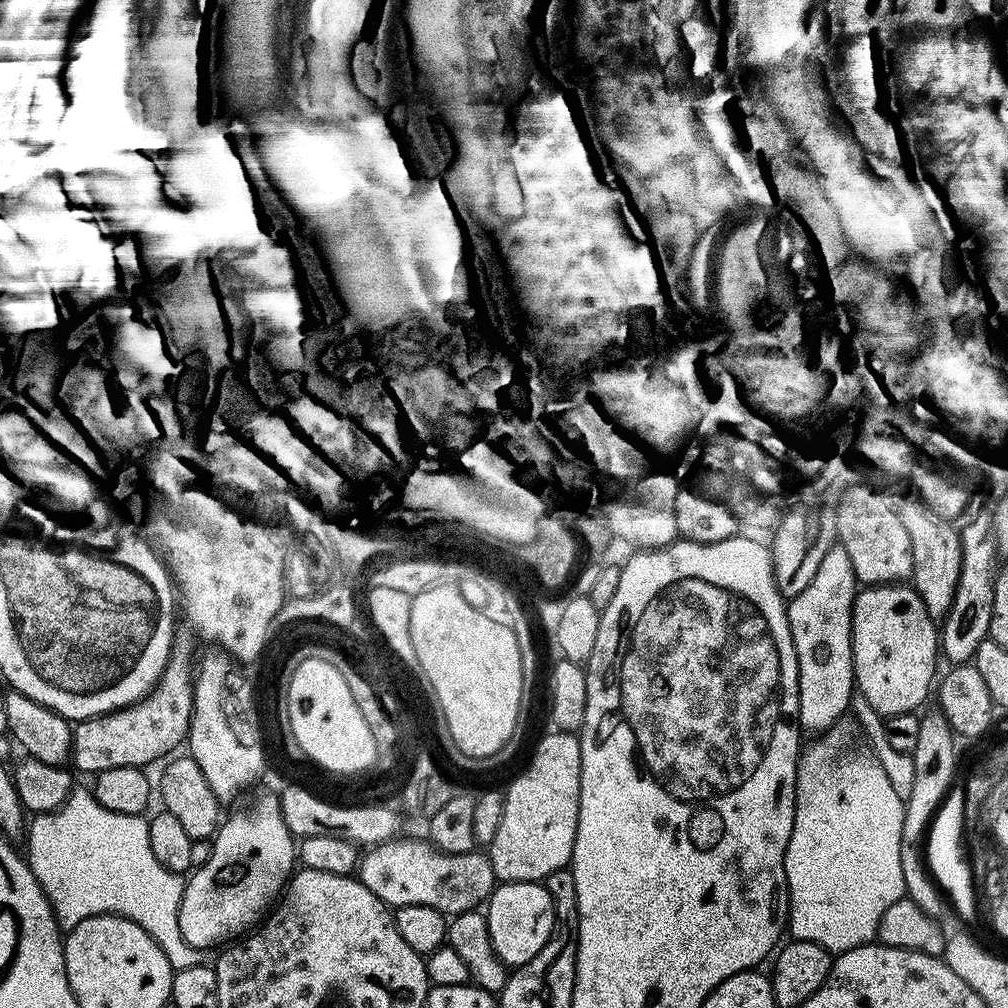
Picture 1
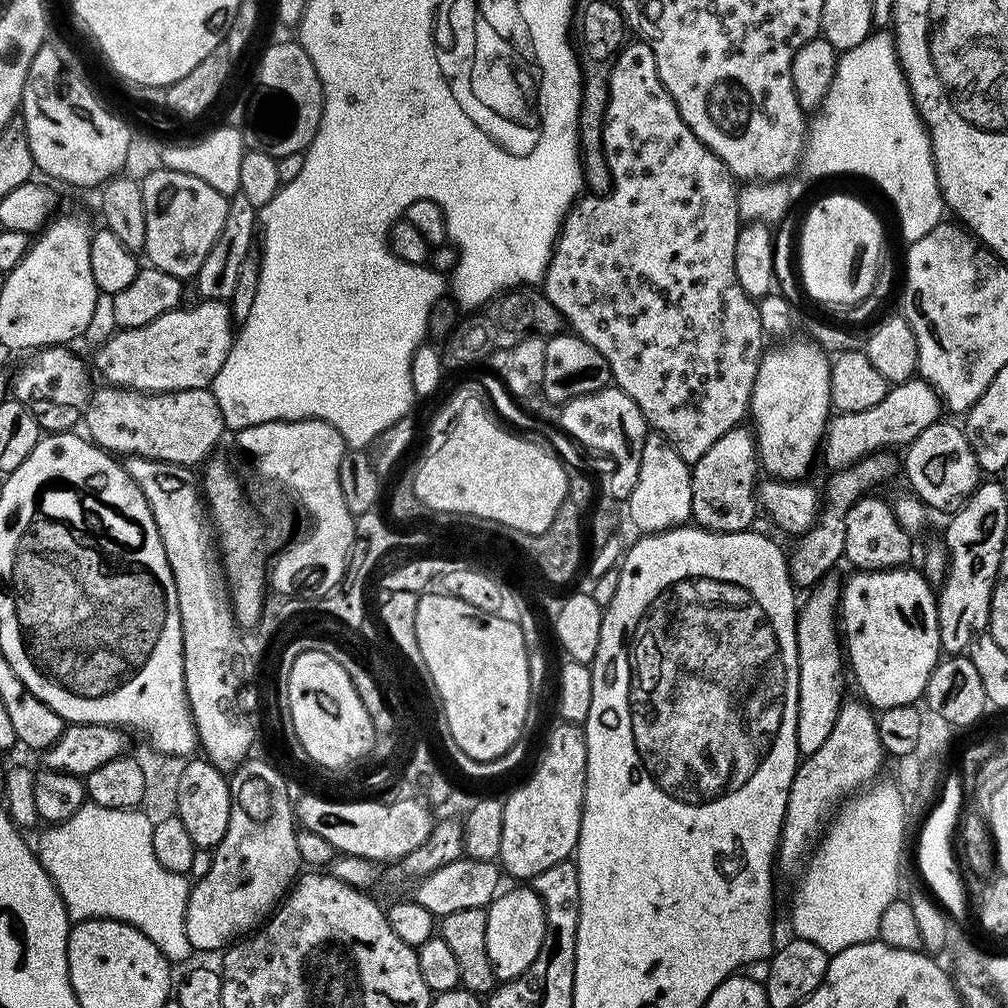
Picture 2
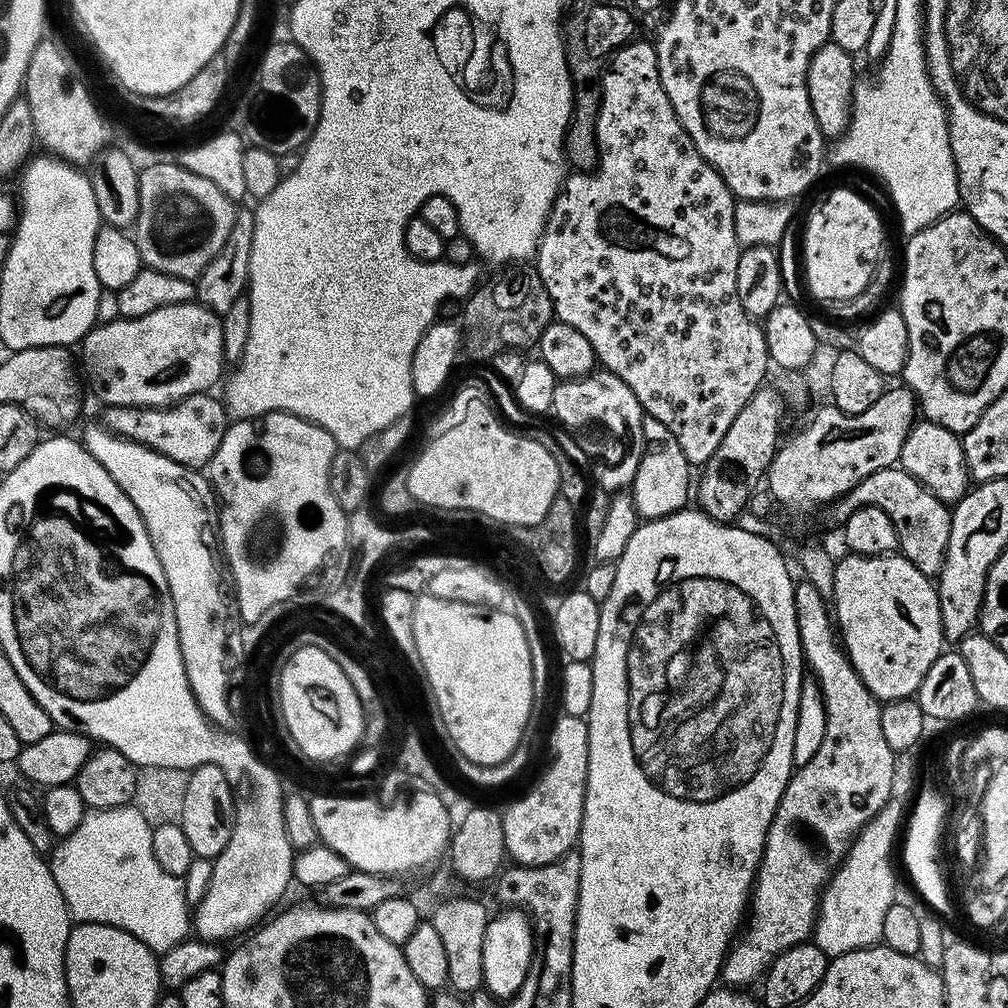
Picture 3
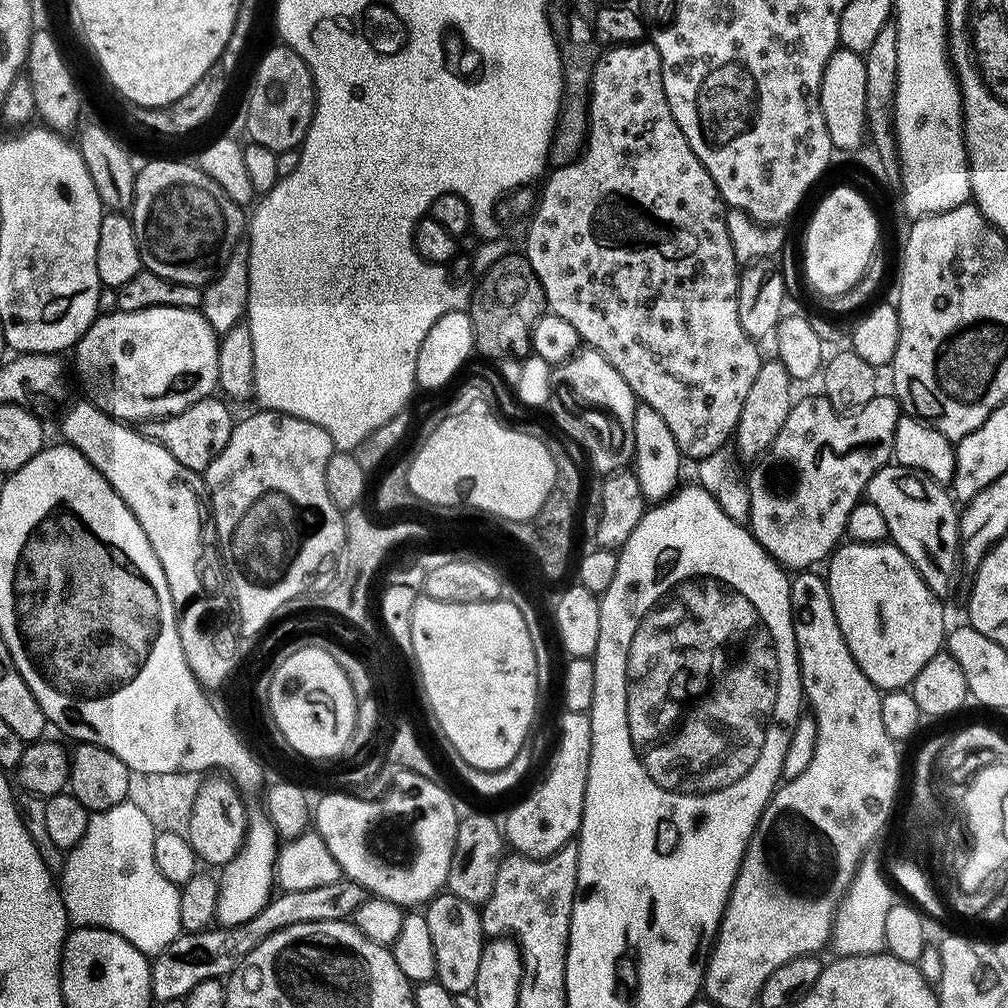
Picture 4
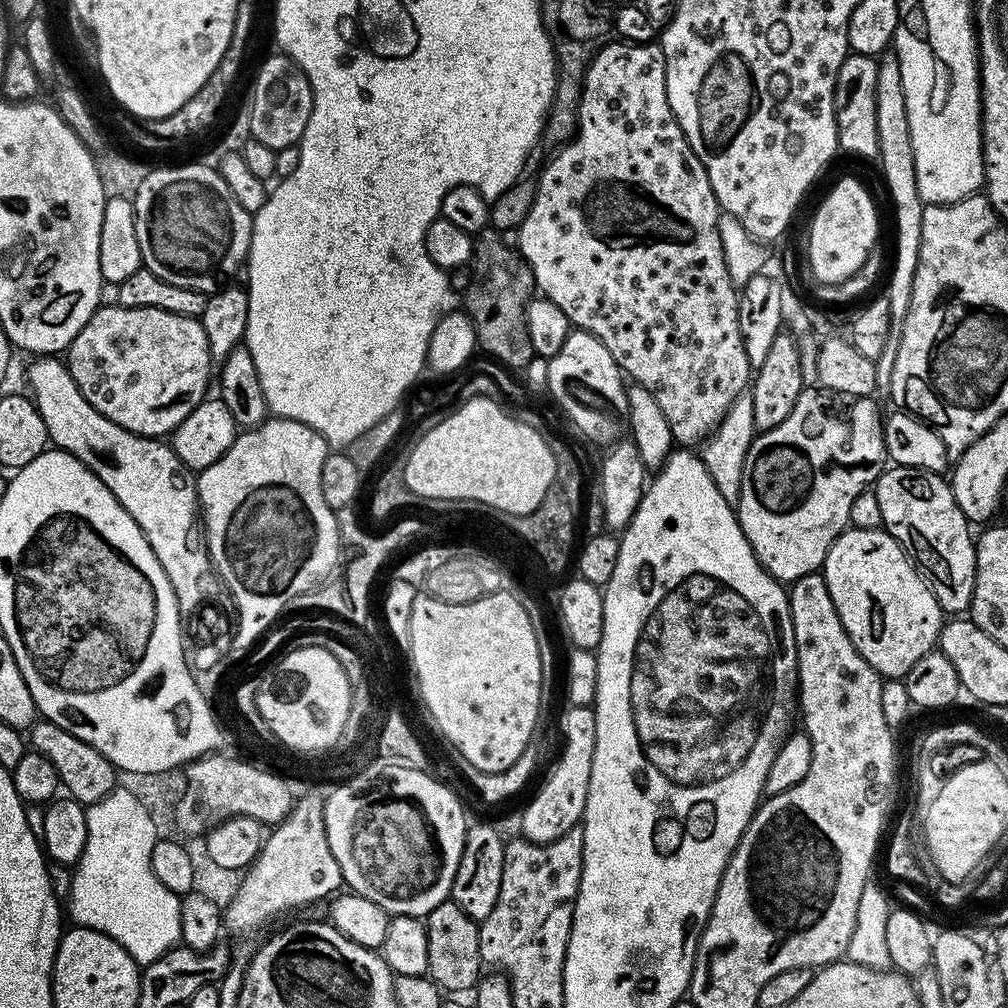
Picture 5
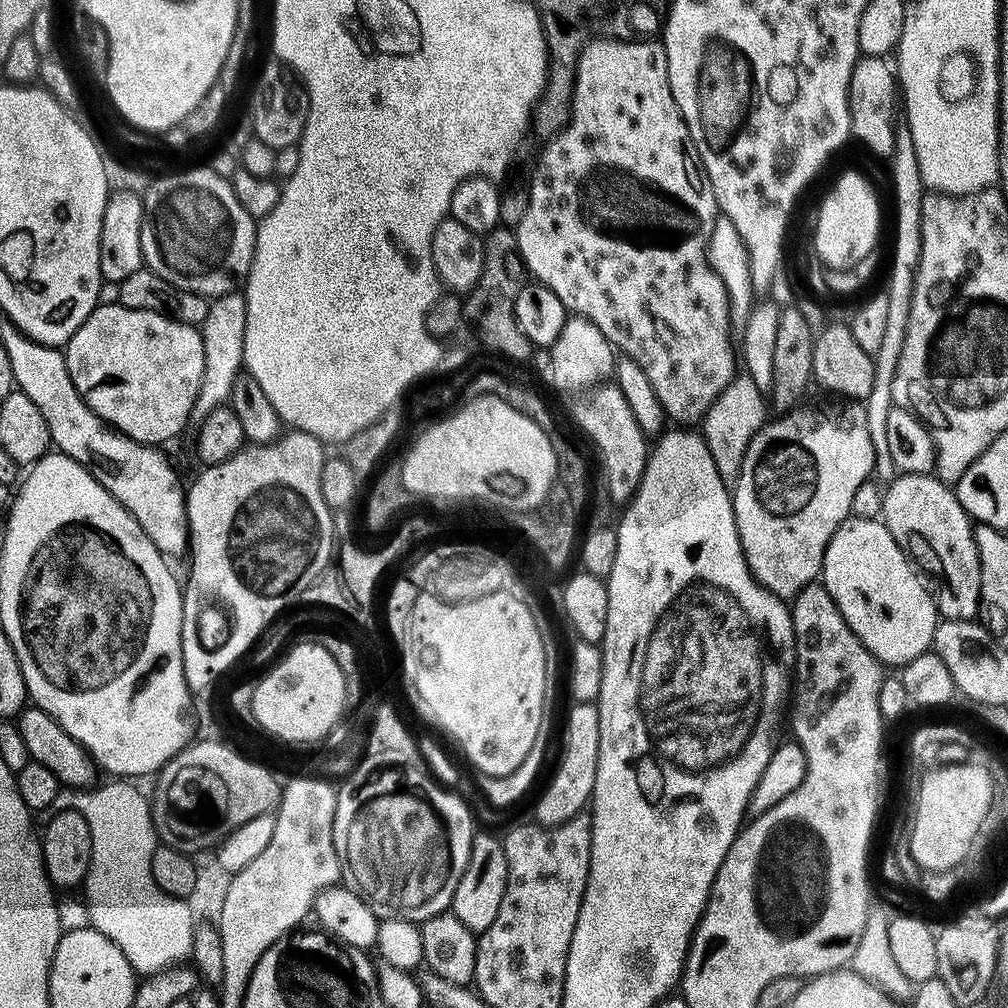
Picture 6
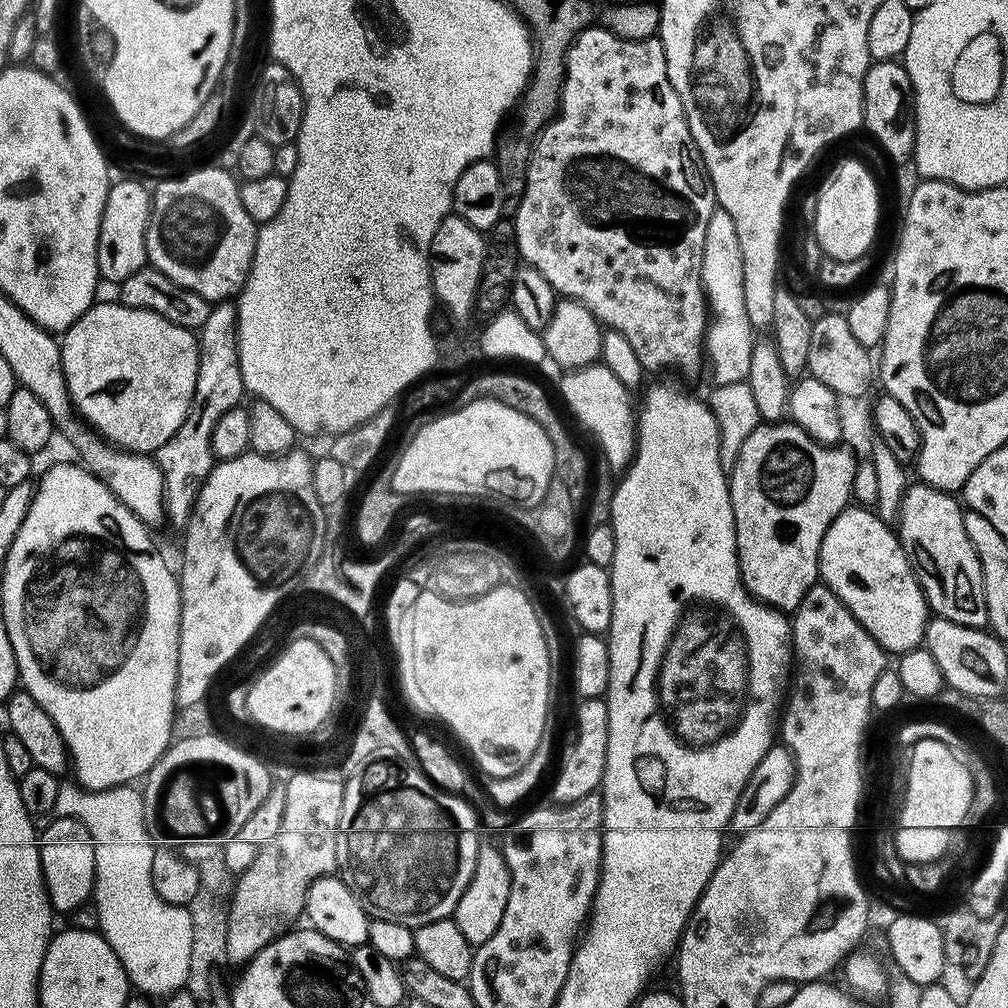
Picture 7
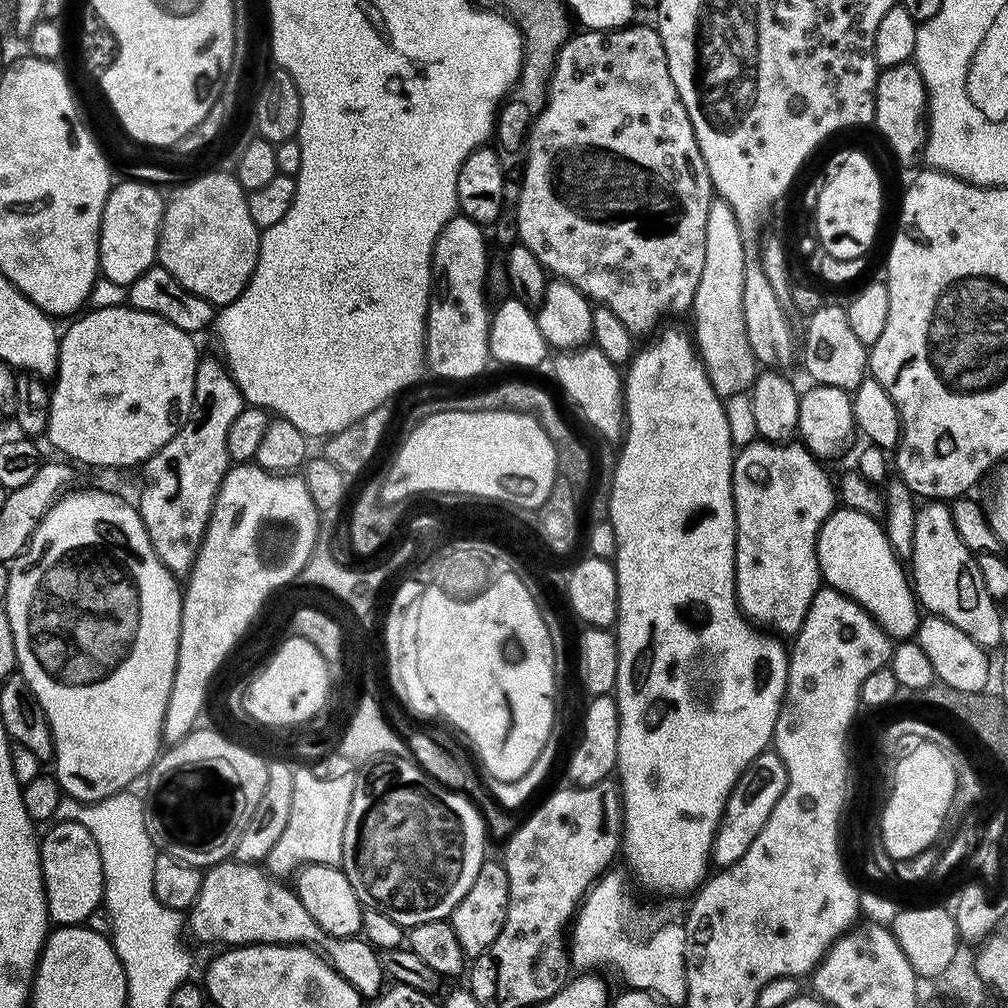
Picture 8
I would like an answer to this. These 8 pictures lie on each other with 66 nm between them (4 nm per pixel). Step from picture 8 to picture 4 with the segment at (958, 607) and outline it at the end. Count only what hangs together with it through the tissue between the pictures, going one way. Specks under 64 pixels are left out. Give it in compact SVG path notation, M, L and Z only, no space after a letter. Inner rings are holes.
M889 462L876 471L874 478L870 478L866 489L866 500L867 503L878 506L882 518L886 518L887 539L895 544L898 550L902 550L904 557L913 564L928 588L935 592L937 597L944 598L952 588L952 575L956 572L956 564L958 568L961 545L958 504L950 495L949 489L913 469Z

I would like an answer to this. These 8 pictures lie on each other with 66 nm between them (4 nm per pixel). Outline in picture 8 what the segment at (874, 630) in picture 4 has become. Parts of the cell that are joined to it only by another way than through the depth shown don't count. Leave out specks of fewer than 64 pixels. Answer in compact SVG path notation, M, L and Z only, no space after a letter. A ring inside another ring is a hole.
M845 506L837 507L820 527L816 557L823 583L861 604L893 641L915 637L922 612L909 573L888 541L885 525L877 517Z

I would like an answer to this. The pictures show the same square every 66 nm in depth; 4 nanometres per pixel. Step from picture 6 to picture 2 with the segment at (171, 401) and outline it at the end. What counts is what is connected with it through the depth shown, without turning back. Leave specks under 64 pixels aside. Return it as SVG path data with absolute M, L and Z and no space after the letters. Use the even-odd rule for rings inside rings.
M201 299L193 308L181 306L162 314L144 326L122 328L113 333L104 344L95 349L96 368L105 385L130 388L134 392L177 392L191 388L207 388L226 362L234 339L234 317L223 300Z

